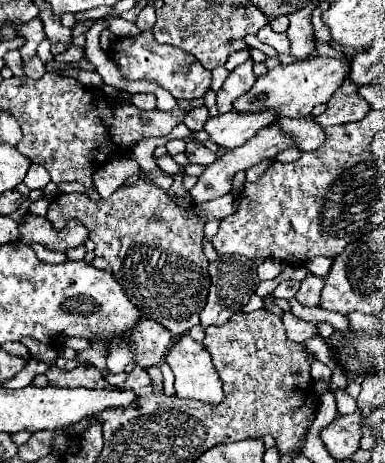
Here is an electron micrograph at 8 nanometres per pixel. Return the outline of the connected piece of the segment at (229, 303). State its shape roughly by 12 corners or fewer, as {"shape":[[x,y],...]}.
{"shape":[[243,255],[209,263],[211,291],[201,329],[221,327],[259,285]]}

